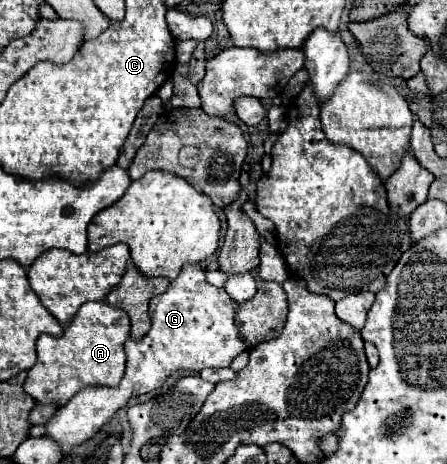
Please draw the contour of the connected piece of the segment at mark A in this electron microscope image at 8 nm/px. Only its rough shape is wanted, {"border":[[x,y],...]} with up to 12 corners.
{"border":[[79,307],[61,337],[37,339],[23,389],[65,405],[125,373],[129,317]]}

